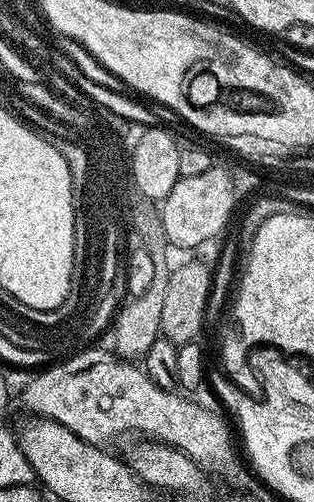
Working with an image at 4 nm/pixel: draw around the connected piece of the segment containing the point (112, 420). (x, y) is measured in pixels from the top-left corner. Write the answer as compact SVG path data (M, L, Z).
M82 352L74 353L66 359L69 363L67 376L63 374L62 368L58 364L51 364L44 374L39 374L23 390L23 406L32 415L48 418L57 424L65 424L69 432L81 436L94 446L106 447L107 442L115 442L118 438L123 438L126 434L140 434L138 437L143 440L154 440L164 442L166 446L177 448L191 457L198 466L206 468L208 471L216 470L219 474L231 474L235 470L235 450L231 447L231 434L227 431L227 426L223 423L223 418L219 414L214 414L211 410L206 410L203 406L198 406L195 402L190 402L190 397L179 392L162 390L149 380L147 371L130 361L116 356L113 361L105 362L107 358L103 356L93 356L86 358Z

